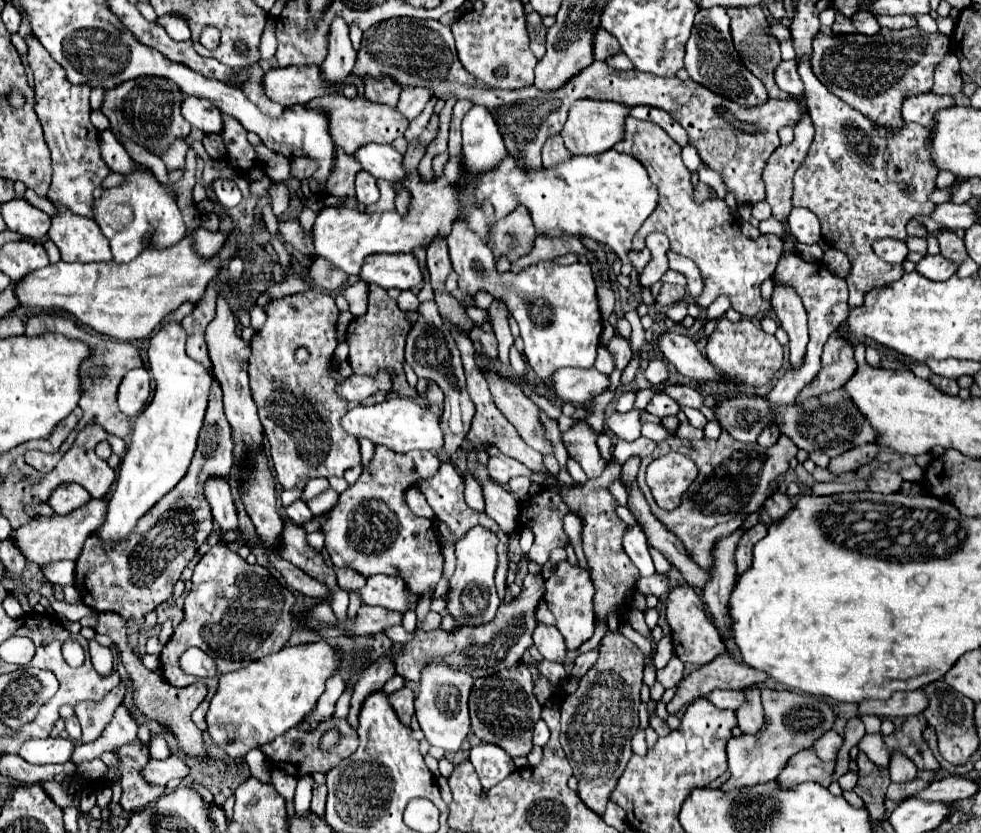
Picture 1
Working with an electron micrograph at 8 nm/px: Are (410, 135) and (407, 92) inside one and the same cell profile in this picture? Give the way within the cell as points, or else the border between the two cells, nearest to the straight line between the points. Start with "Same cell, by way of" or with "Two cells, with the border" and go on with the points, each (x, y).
Two cells, with the border (409, 122), (413, 121), (423, 112), (427, 103), (434, 95)

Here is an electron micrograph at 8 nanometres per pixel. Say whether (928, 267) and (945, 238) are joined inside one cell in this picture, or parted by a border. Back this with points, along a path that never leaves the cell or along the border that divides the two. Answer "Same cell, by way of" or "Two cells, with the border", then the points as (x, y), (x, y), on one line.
Two cells, with the border (940, 254), (942, 254), (947, 260), (953, 261), (955, 262), (955, 264), (960, 264)

